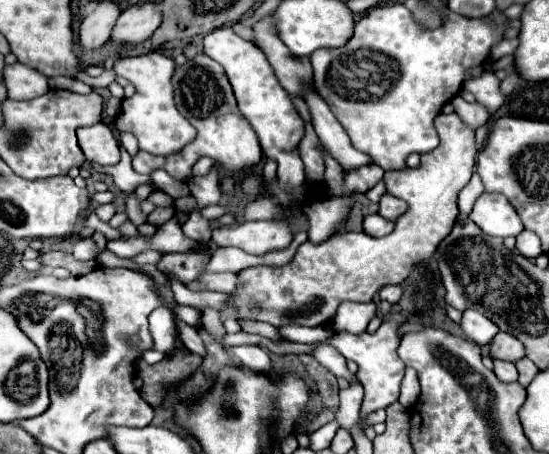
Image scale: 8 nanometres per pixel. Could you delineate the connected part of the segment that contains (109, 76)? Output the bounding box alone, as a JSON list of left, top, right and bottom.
[72,69,116,88]

